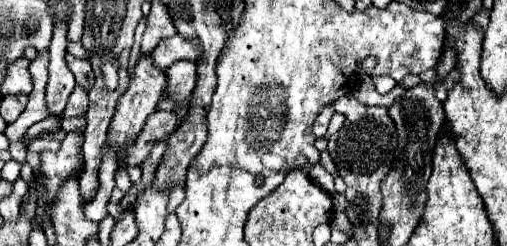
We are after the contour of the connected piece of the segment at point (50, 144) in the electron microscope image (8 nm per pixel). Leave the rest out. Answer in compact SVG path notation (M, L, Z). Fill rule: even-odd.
M37 139L35 143L31 143L31 147L27 147L29 151L57 151L61 147L61 141L59 139Z

